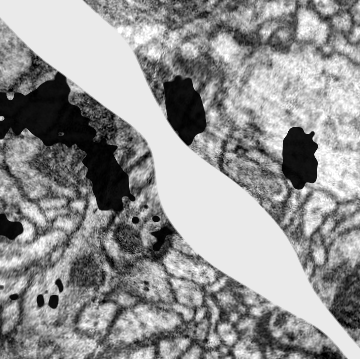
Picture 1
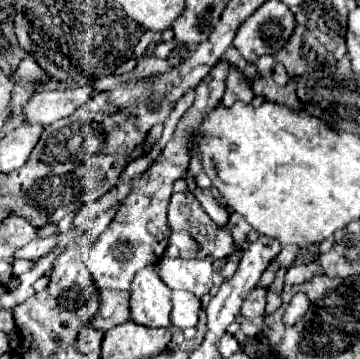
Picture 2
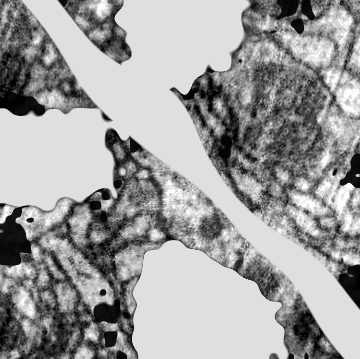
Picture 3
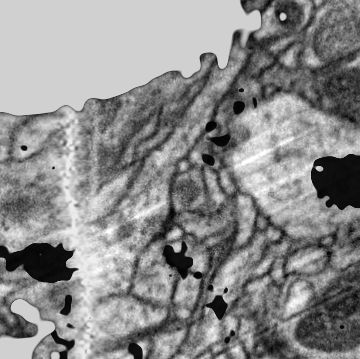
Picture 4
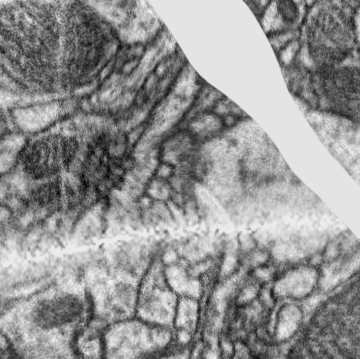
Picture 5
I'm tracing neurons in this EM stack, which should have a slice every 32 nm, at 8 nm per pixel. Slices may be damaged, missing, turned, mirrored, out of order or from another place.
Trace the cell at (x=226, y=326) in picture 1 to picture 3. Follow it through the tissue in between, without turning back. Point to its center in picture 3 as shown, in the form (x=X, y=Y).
(x=90, y=334)

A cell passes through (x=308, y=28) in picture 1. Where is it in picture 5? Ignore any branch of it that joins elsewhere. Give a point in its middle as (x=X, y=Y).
(x=207, y=125)

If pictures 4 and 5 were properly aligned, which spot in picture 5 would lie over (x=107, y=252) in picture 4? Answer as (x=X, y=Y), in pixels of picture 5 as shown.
(x=108, y=278)

